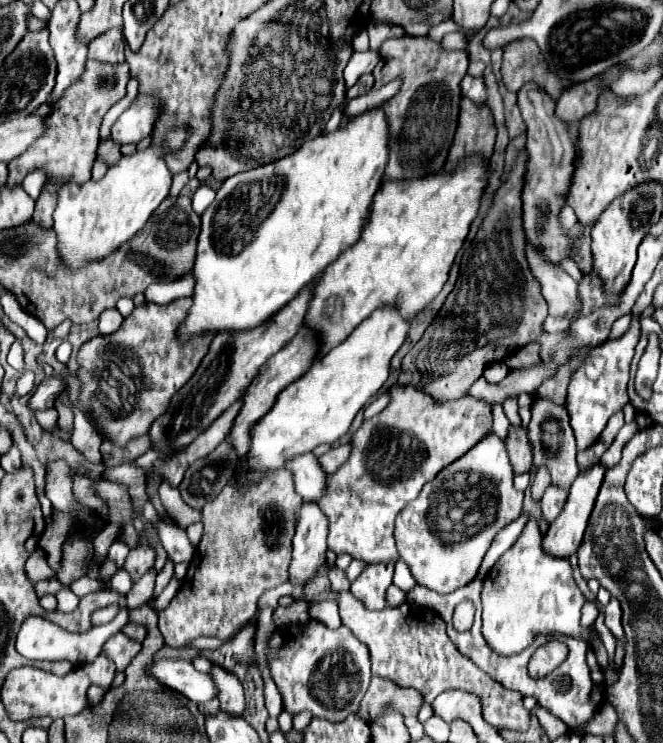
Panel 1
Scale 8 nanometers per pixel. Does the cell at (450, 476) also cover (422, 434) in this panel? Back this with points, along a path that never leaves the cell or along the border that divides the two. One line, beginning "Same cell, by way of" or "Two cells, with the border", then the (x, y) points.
Two cells, with the border (424, 487), (425, 483), (432, 481), (437, 476), (437, 473), (441, 472), (441, 469), (453, 464), (453, 461), (468, 453)

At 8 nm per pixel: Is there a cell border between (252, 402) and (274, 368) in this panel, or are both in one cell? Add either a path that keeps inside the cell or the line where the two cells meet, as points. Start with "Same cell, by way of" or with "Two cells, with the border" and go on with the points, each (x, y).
Same cell, by way of (259, 390)

